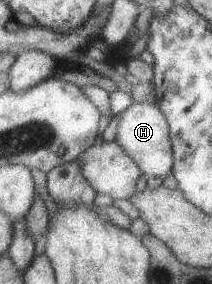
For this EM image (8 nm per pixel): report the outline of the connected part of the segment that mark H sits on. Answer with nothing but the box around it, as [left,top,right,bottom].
[114,101,172,179]

